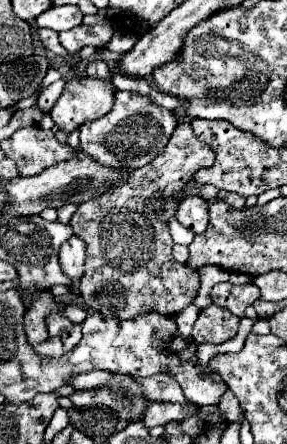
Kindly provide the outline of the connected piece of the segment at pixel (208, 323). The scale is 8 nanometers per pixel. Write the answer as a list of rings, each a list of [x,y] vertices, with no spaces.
[[[207,306],[201,310],[193,326],[193,342],[197,344],[223,344],[237,334],[239,318],[219,306]]]

